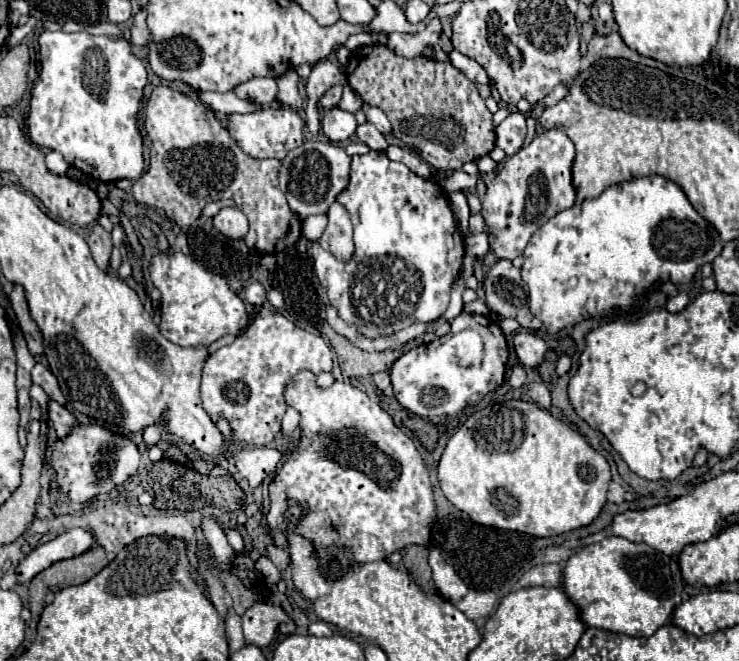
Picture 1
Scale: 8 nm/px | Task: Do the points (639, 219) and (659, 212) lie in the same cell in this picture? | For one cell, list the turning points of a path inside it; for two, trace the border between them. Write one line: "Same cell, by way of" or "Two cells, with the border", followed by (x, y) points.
Same cell, by way of (649, 213)

